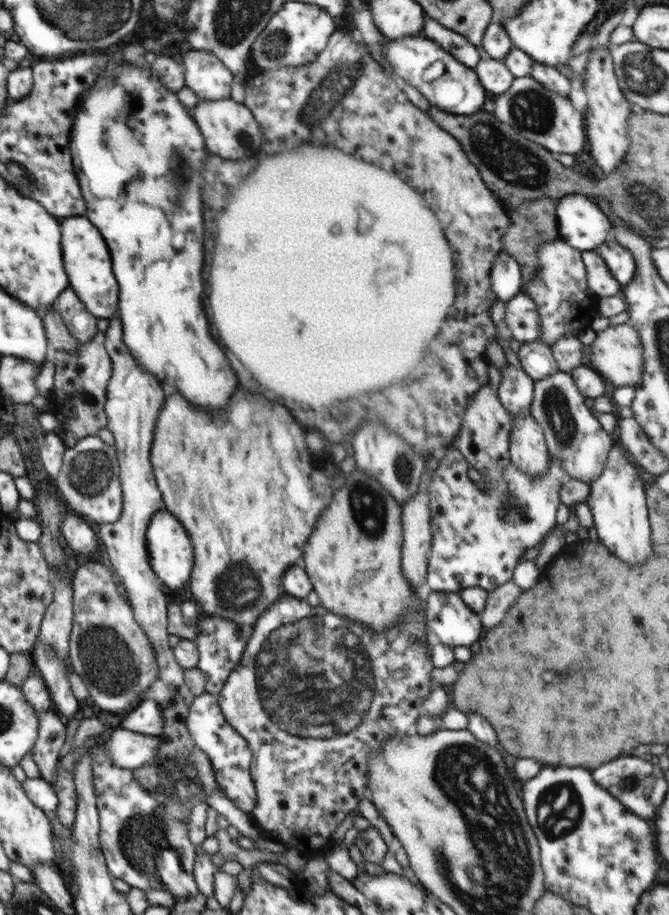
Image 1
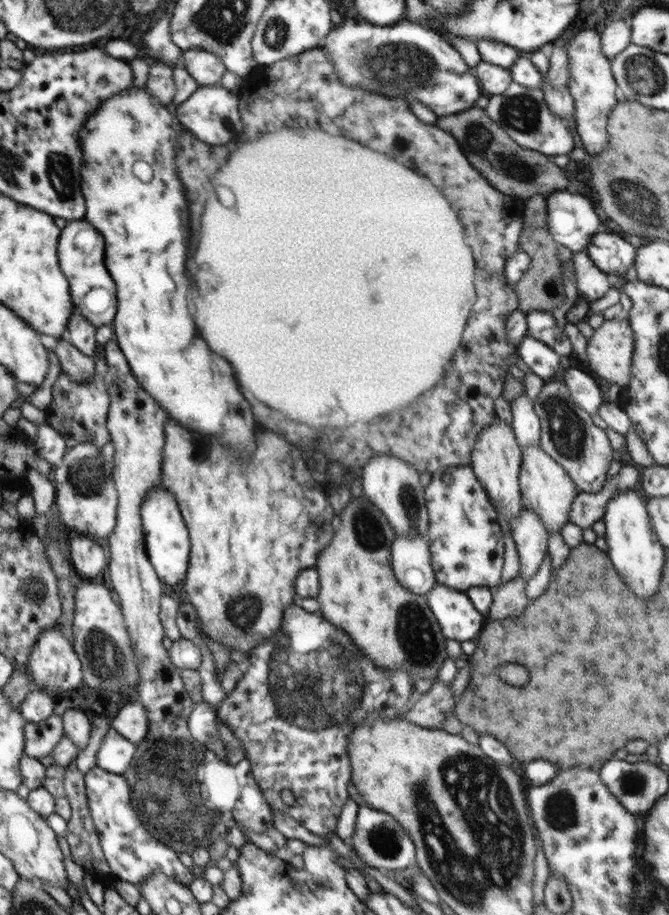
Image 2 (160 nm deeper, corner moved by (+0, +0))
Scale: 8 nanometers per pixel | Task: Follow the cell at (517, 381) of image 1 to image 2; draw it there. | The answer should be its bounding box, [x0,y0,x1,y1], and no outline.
[510,394,541,447]

